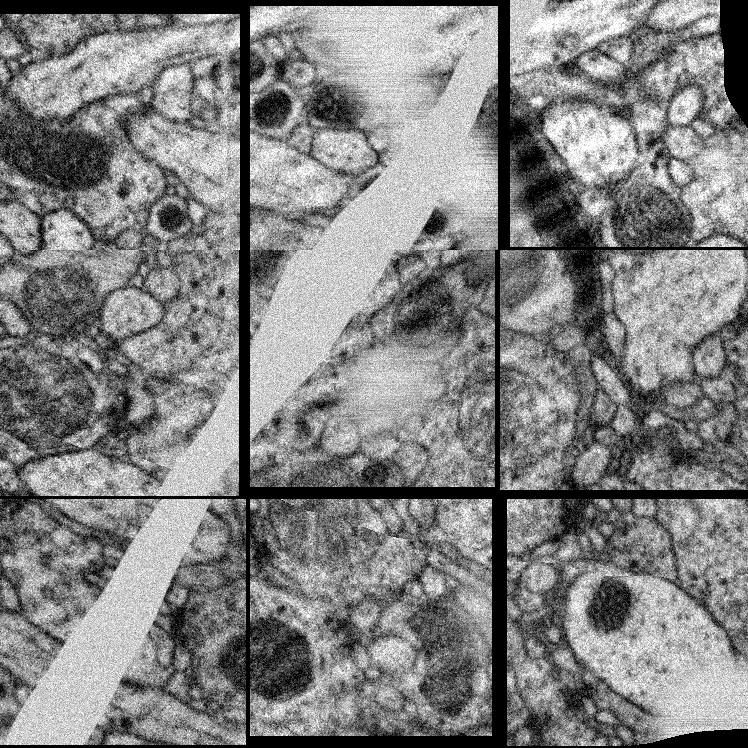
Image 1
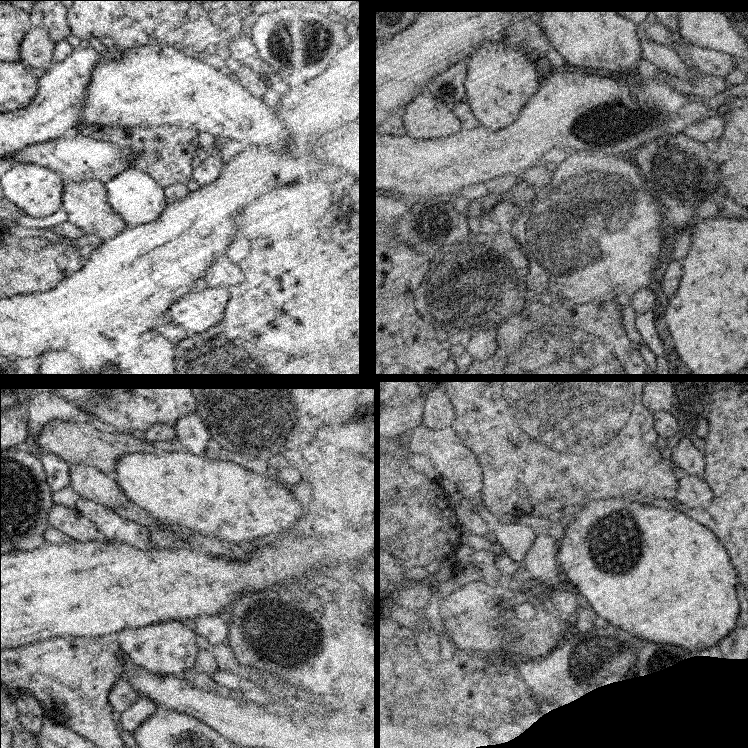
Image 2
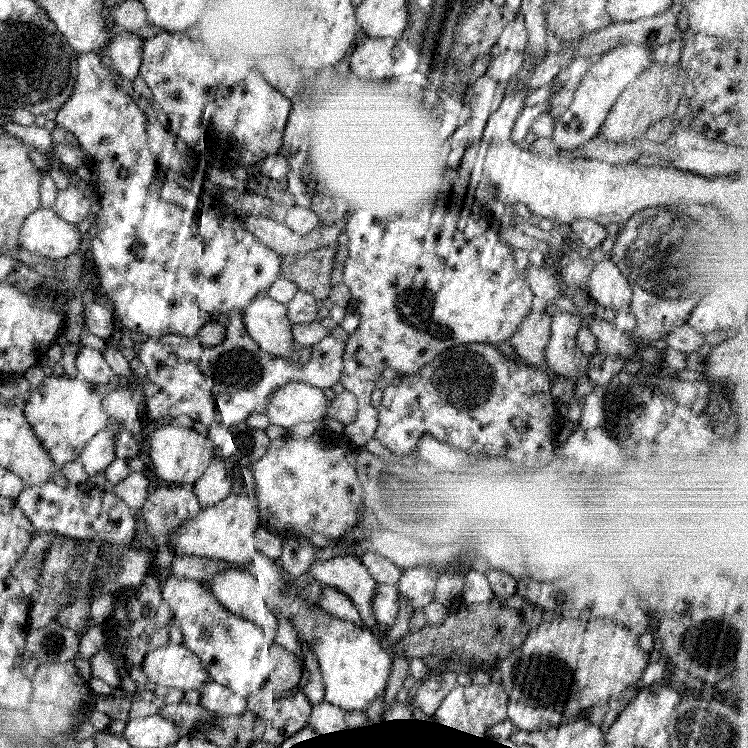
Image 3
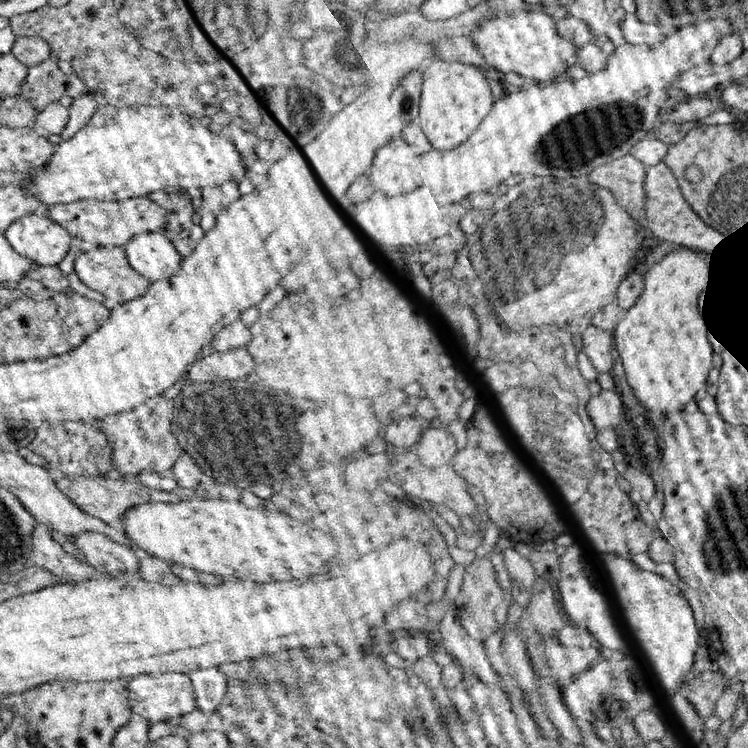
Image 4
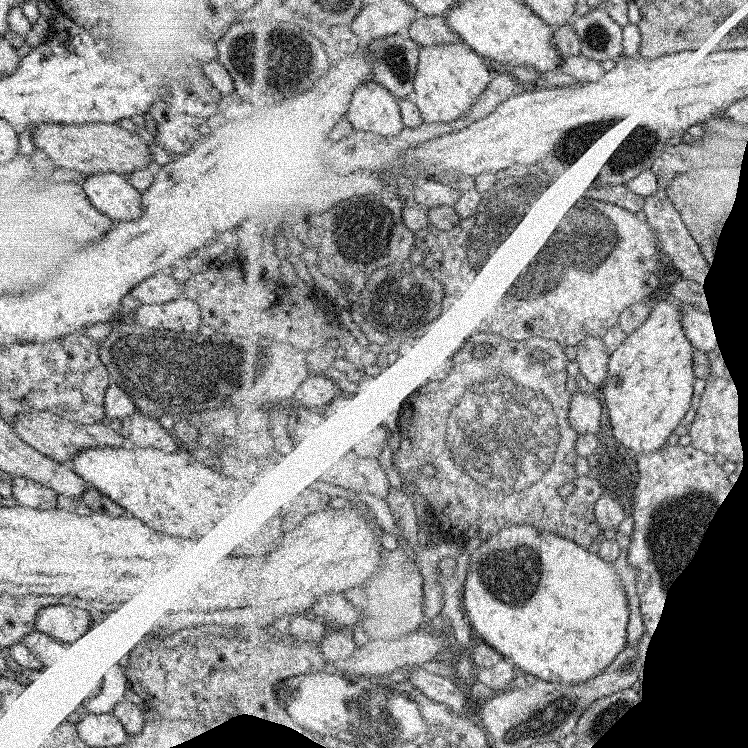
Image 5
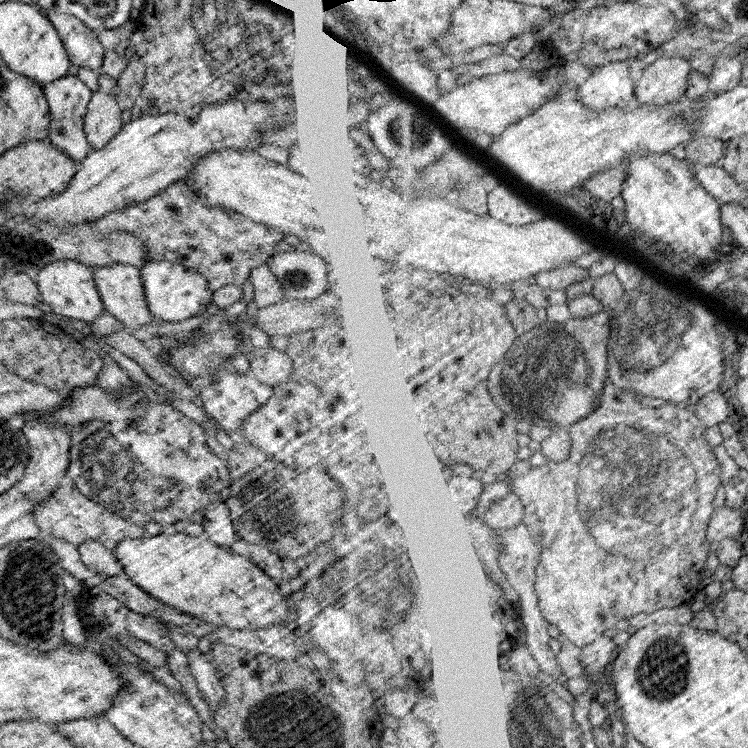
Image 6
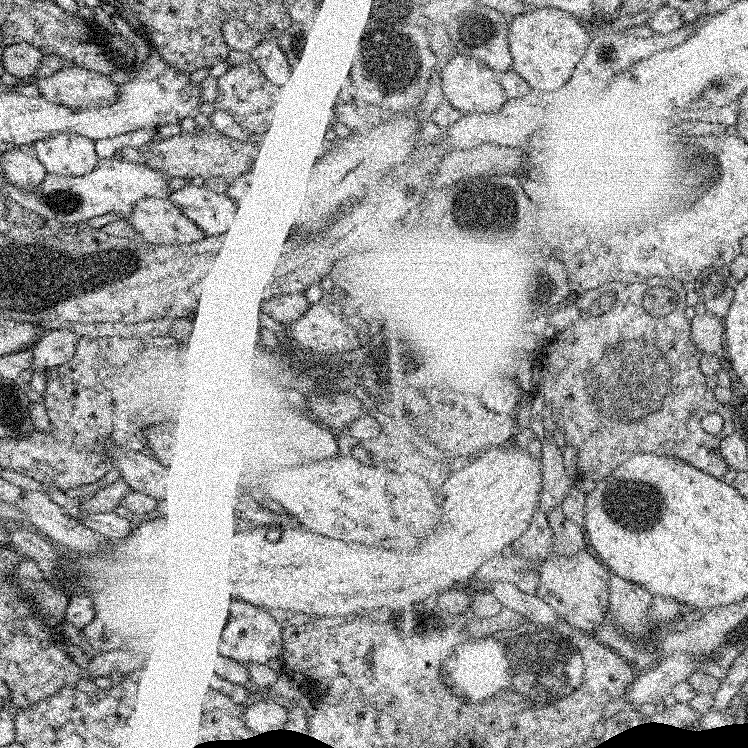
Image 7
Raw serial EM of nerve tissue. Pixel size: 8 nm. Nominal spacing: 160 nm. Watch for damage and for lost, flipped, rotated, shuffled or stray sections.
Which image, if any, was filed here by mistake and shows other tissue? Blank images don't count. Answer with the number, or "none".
3

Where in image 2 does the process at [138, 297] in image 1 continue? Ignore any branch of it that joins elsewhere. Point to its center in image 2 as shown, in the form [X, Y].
[195, 312]

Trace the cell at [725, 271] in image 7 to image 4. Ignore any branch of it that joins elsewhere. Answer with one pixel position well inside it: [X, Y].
[597, 345]

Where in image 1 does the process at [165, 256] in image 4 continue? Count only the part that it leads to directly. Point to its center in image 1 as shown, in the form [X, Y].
[65, 238]

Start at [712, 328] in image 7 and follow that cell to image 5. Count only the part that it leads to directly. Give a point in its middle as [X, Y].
[585, 408]

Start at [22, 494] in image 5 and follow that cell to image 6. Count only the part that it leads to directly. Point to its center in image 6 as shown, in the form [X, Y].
[93, 555]

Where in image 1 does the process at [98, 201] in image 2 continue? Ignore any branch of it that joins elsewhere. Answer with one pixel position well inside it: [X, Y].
[18, 224]

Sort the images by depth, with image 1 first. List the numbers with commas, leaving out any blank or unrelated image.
1, 6, 2, 4, 5, 7

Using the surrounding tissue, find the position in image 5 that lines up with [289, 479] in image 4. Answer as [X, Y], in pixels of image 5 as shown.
[202, 428]

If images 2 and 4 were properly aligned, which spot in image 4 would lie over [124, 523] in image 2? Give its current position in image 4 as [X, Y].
[117, 569]

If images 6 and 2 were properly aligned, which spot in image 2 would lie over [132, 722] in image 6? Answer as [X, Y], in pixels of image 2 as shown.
[133, 635]

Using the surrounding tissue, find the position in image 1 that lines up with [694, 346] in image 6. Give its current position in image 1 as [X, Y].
[568, 278]

